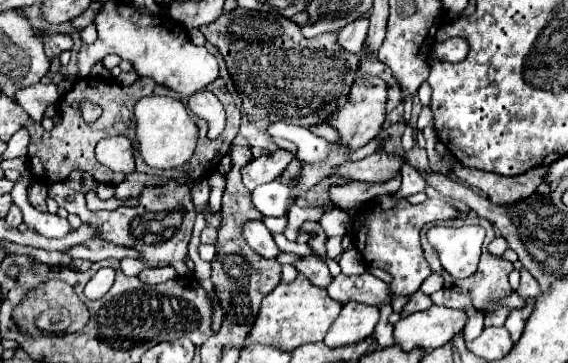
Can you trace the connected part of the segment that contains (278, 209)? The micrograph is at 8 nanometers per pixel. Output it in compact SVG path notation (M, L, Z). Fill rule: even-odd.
M272 181L252 191L252 203L262 215L282 217L282 215L288 215L290 207L294 205L294 197L290 189L284 187L284 183Z

